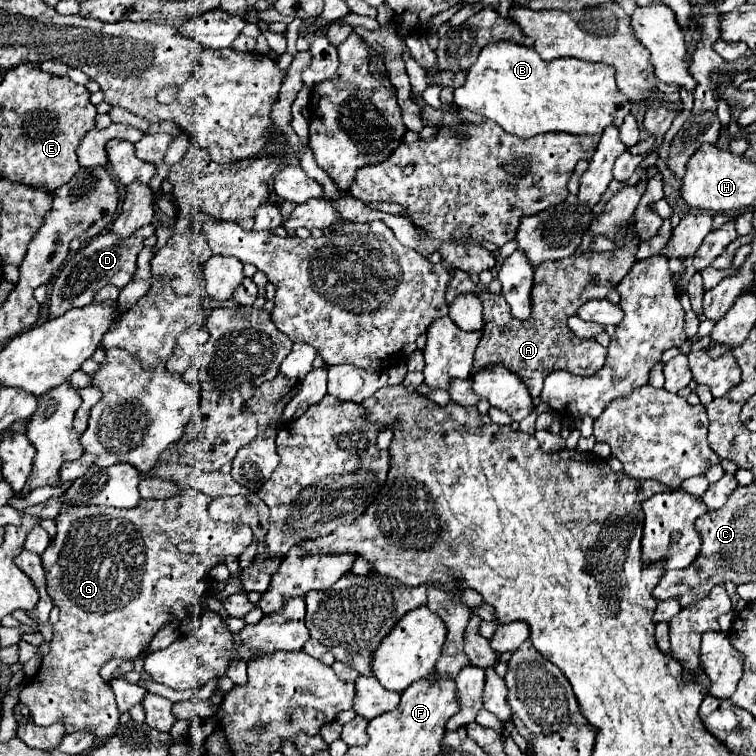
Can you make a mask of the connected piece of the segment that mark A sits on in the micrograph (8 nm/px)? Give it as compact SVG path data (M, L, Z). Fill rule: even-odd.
M635 219L629 221L629 229L623 237L615 237L615 251L607 253L575 253L573 257L565 257L561 261L545 261L545 265L537 265L533 277L533 315L525 321L517 321L509 313L509 305L503 295L493 295L489 291L481 291L467 273L453 271L445 300L451 304L455 293L475 293L483 303L483 337L475 351L475 361L471 373L477 373L481 367L489 365L505 365L511 373L517 373L521 381L529 387L531 397L539 397L543 389L543 379L553 371L569 371L573 375L593 375L597 373L607 357L607 349L597 345L593 339L579 339L569 327L567 317L575 315L577 307L587 303L589 299L605 297L613 289L613 281L621 281L633 263L637 261L637 247L641 243L639 237L629 241L629 233L633 233Z

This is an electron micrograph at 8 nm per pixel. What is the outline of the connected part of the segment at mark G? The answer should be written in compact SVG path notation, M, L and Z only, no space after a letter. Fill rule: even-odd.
M183 489L179 495L163 501L141 499L133 509L113 509L99 505L67 505L61 507L53 519L57 535L41 555L47 575L47 593L57 599L61 617L55 623L51 653L43 659L37 677L21 691L25 703L35 719L35 725L49 727L63 723L67 733L87 729L99 741L111 737L119 725L119 709L115 695L103 683L99 669L109 659L135 659L151 643L153 635L173 619L183 619L189 605L205 597L209 591L207 575L213 565L223 563L225 555L241 555L253 541L253 533L243 523L219 523L209 517L211 497L201 491ZM177 544L194 544L193 555L181 555Z

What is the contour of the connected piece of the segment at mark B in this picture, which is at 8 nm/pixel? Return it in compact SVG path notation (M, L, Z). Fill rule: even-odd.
M499 41L483 49L483 53L471 65L465 85L455 91L455 105L499 123L507 133L521 139L549 131L571 135L601 135L609 125L619 127L623 123L623 117L631 109L627 97L615 85L613 67L605 63L585 63L579 59L553 59L545 63L533 47L515 45L511 41Z

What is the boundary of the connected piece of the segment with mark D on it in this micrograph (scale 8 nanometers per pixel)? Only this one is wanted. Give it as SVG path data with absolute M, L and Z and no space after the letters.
M145 225L141 229L137 229L137 233L133 233L133 237L113 237L113 233L105 231L97 237L93 237L87 245L83 245L77 253L73 253L63 269L59 271L57 279L53 281L51 287L51 297L49 297L49 315L51 317L59 317L65 311L73 309L73 307L85 307L89 303L93 303L93 291L101 289L103 285L115 285L115 287L123 287L131 281L131 277L137 271L137 255L143 249L143 241L147 237L151 237L155 233L153 225Z

